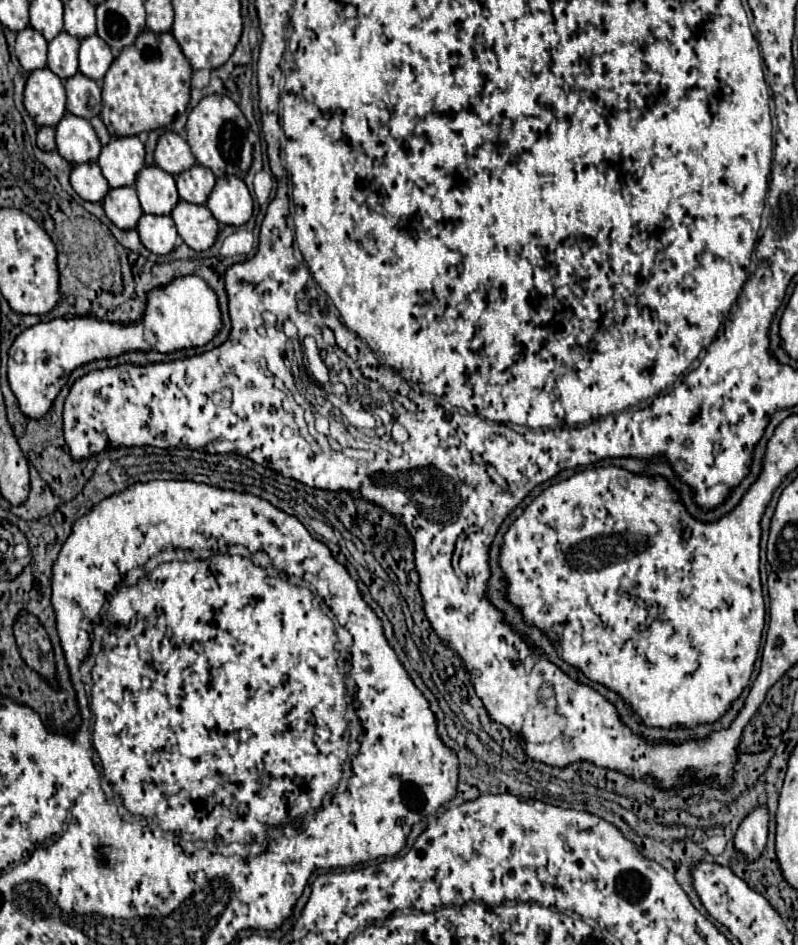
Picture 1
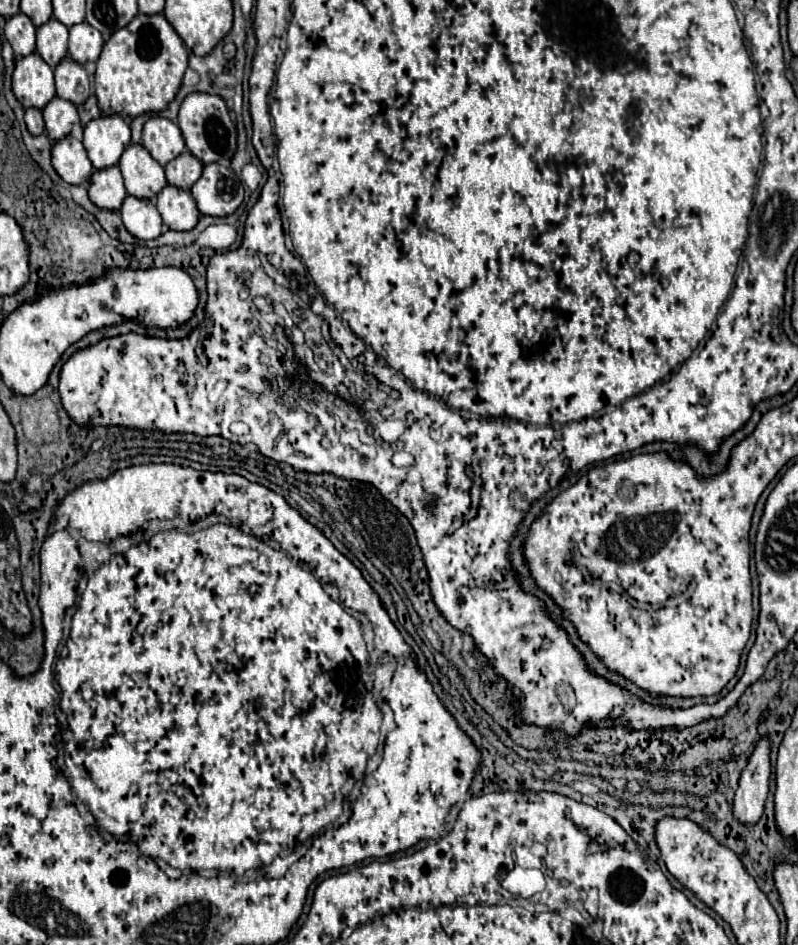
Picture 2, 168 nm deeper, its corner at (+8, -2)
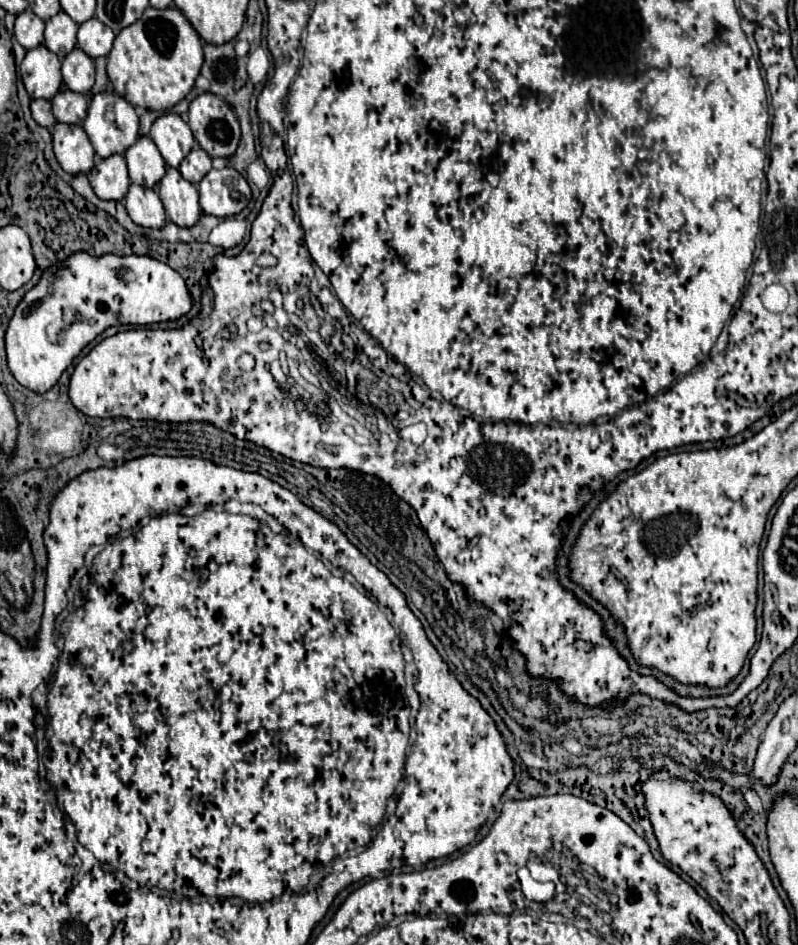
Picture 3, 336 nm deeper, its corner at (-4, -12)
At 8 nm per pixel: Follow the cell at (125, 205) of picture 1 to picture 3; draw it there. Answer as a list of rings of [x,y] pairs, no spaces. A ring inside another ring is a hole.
[[[111,155],[111,157],[97,157],[95,159],[95,165],[93,169],[89,171],[89,183],[95,191],[97,197],[101,199],[107,199],[107,201],[121,201],[123,199],[123,193],[127,193],[127,185],[131,185],[129,181],[129,175],[127,175],[127,163],[125,163],[125,157],[123,155]]]

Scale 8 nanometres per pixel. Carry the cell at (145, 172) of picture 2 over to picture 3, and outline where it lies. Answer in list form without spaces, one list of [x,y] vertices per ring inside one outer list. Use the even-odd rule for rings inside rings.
[[[139,137],[125,151],[125,161],[129,167],[129,179],[137,185],[147,185],[149,189],[155,187],[165,173],[165,161],[149,137]]]

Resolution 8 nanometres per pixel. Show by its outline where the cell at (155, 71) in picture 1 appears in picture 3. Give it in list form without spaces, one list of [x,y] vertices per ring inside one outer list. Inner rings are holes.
[[[147,7],[143,15],[125,27],[113,41],[107,57],[107,75],[117,93],[123,93],[131,105],[145,109],[171,109],[193,89],[203,65],[203,41],[183,11],[177,7]]]

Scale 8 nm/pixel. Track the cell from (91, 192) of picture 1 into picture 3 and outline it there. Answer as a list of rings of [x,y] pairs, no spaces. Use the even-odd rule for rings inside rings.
[[[55,123],[53,151],[67,173],[89,173],[95,165],[95,149],[81,125]]]

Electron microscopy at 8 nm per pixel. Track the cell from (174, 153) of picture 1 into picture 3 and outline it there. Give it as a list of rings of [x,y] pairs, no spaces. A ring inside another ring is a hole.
[[[177,113],[157,117],[149,137],[155,141],[165,163],[171,167],[179,167],[183,157],[195,147],[195,137],[189,125]]]

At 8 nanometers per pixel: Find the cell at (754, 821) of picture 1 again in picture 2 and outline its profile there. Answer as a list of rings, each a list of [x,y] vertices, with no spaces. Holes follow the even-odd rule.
[[[761,739],[739,779],[739,787],[735,791],[733,815],[743,825],[755,825],[763,815],[763,805],[769,791],[769,741]]]

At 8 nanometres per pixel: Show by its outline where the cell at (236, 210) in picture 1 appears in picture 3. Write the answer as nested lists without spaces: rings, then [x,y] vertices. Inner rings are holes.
[[[231,167],[211,169],[197,189],[203,213],[215,217],[233,217],[241,213],[251,199],[249,183]]]

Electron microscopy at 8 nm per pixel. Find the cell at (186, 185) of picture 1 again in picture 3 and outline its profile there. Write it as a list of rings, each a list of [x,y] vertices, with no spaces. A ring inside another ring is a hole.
[[[195,145],[179,165],[179,171],[183,173],[183,177],[191,183],[199,183],[209,169],[211,169],[211,157],[199,145]]]

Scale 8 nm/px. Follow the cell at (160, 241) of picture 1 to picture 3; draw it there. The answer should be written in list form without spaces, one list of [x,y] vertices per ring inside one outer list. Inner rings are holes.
[[[131,183],[123,201],[125,201],[129,217],[137,225],[149,227],[149,229],[157,229],[157,227],[165,225],[165,221],[167,221],[165,209],[163,209],[163,203],[155,189]]]

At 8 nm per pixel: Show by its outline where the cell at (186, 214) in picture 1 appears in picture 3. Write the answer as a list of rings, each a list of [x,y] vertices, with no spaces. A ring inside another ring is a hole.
[[[167,167],[163,179],[157,185],[157,191],[167,211],[167,217],[173,223],[177,223],[179,227],[193,227],[199,221],[201,209],[197,185],[183,179],[179,169]]]

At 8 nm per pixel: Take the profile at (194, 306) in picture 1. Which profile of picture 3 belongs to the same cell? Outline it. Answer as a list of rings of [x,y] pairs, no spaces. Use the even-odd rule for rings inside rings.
[[[77,251],[65,259],[61,267],[53,273],[43,273],[39,283],[25,293],[25,297],[15,307],[15,313],[5,331],[7,363],[13,377],[27,389],[35,393],[47,393],[61,377],[61,373],[71,365],[71,361],[81,353],[81,349],[93,341],[101,331],[111,325],[149,325],[169,319],[179,319],[189,313],[191,295],[185,281],[177,271],[173,271],[163,261],[149,255],[115,255],[105,253],[93,257],[87,251]]]

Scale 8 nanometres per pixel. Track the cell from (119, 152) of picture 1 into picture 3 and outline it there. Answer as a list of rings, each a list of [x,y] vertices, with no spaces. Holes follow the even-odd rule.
[[[111,87],[95,93],[87,105],[87,117],[83,119],[83,129],[91,139],[97,157],[109,157],[111,153],[125,153],[139,137],[139,117],[129,101],[117,95]]]

